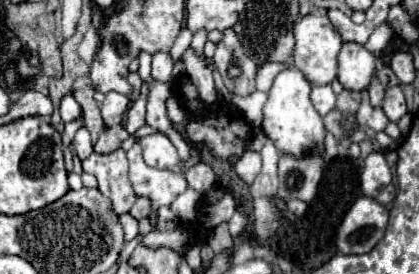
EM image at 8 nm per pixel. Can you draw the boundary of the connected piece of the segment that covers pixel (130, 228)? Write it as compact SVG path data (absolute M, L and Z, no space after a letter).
M125 213L125 215L121 215L121 217L119 217L119 221L121 221L121 225L123 225L125 241L131 241L131 239L135 239L135 237L139 235L139 229L137 229L137 219L135 219L135 217L131 217L129 213Z

